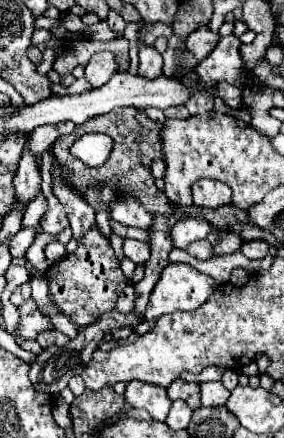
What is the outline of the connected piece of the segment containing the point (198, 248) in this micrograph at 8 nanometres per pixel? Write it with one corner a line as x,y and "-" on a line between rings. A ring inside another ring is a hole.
209,240
193,242
193,244
187,248
187,252
189,252
191,256
199,258
199,260
209,260
209,258
213,258
213,246
211,246

